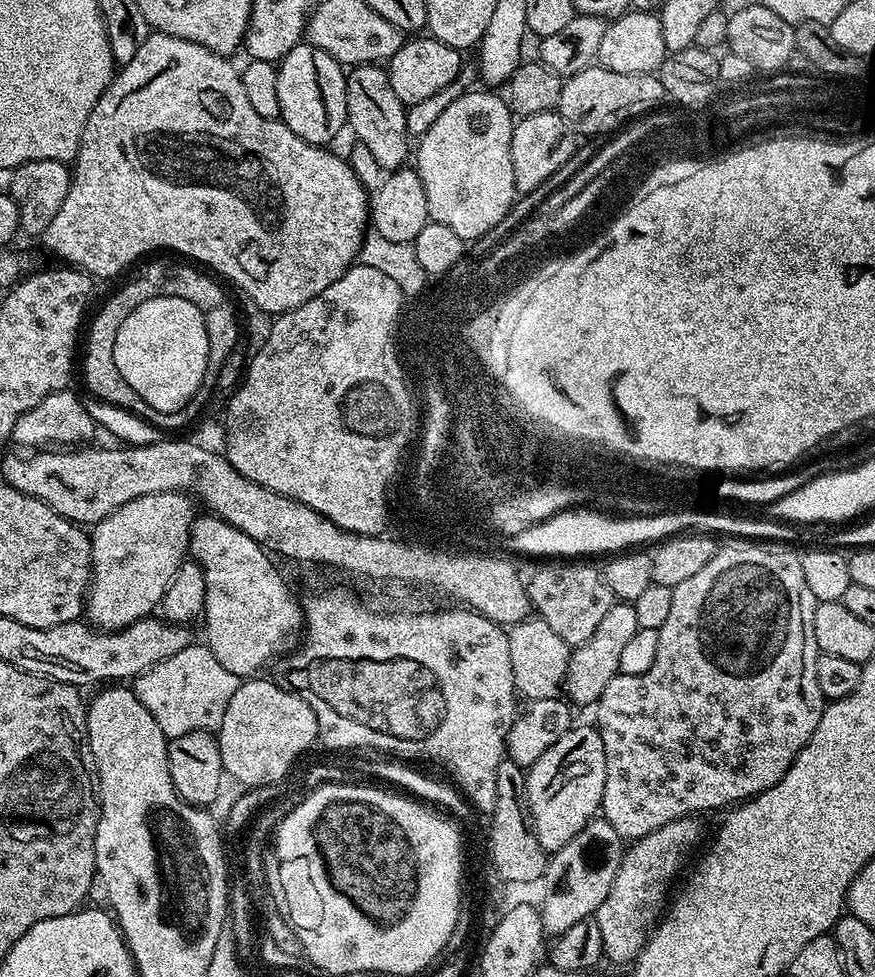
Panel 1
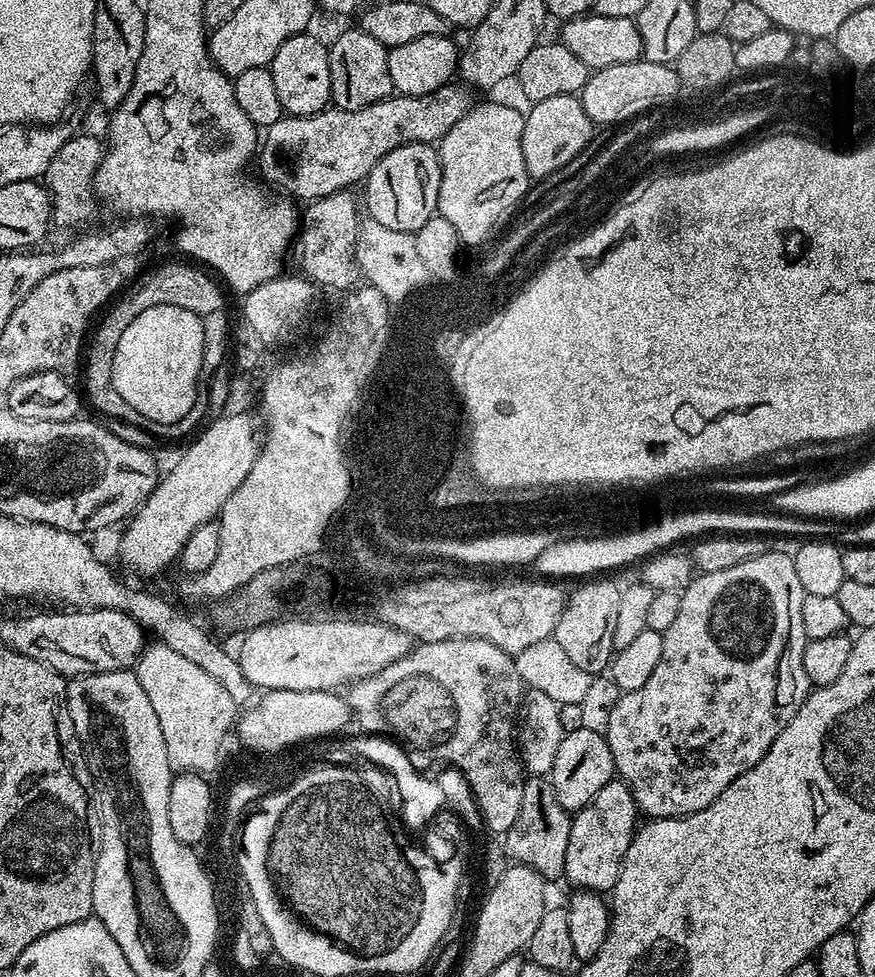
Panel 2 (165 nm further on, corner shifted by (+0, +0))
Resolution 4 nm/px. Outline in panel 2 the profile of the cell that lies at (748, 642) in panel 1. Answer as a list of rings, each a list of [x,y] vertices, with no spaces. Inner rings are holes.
[[[765,550],[754,558],[746,558],[746,562],[738,562],[738,566],[730,566],[727,570],[714,570],[713,572],[700,572],[687,588],[680,592],[680,605],[678,615],[674,618],[670,630],[666,630],[662,638],[662,658],[658,658],[658,666],[650,673],[648,681],[642,685],[642,690],[630,690],[619,693],[608,712],[608,728],[606,735],[610,754],[614,754],[616,776],[634,794],[637,813],[648,820],[661,820],[662,818],[678,818],[698,814],[698,810],[706,810],[734,778],[742,778],[746,770],[758,766],[770,750],[774,738],[786,730],[786,722],[798,714],[802,702],[808,696],[810,685],[806,678],[806,669],[802,667],[802,650],[806,643],[802,630],[802,582],[798,582],[798,570],[794,570],[794,562],[789,553],[772,552]]]

